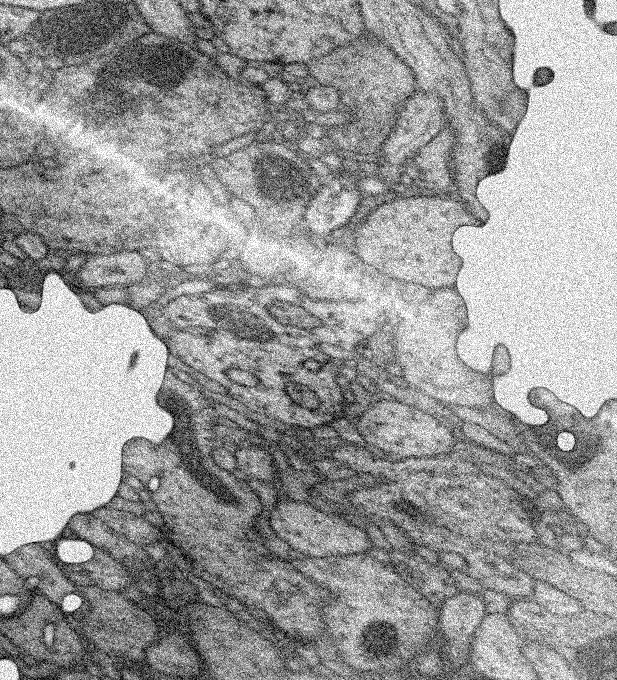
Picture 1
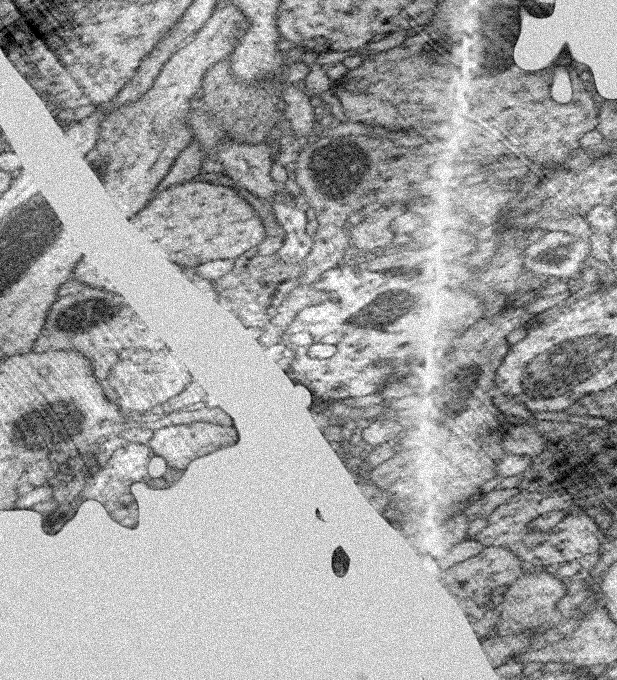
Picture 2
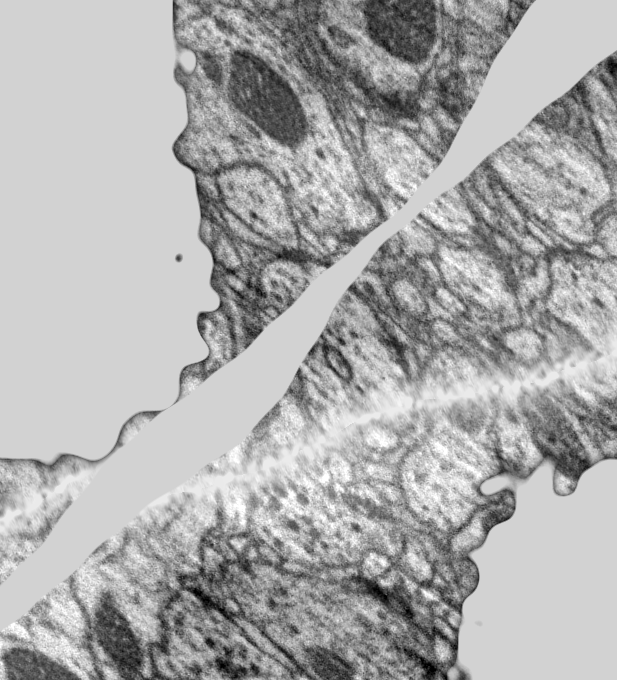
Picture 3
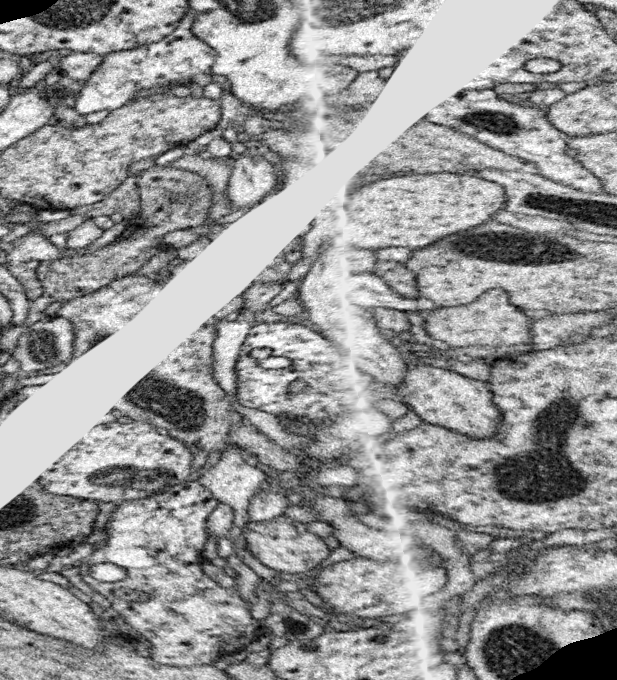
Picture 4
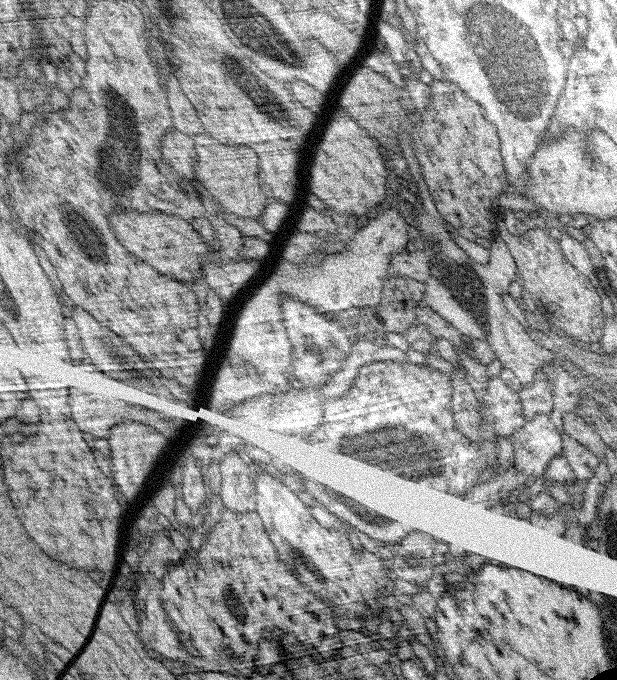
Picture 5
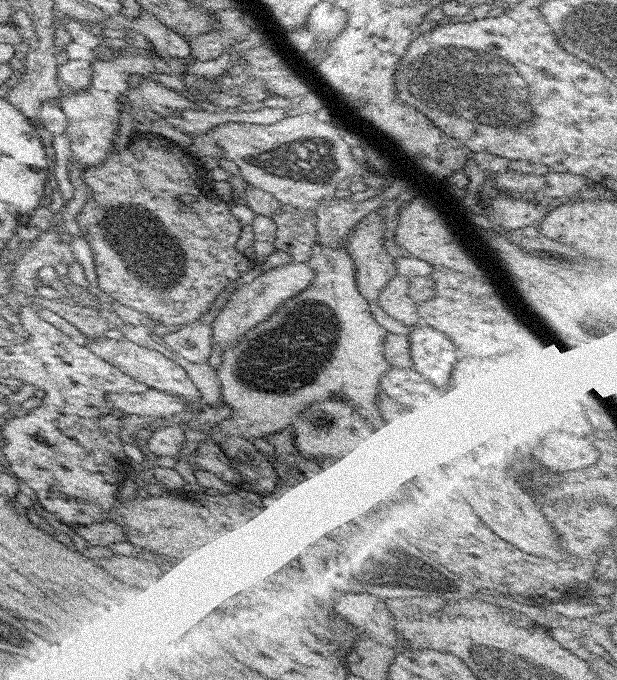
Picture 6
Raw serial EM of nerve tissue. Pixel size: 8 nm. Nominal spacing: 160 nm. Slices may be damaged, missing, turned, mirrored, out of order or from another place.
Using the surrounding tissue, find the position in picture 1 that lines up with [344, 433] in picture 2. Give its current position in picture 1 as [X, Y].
[296, 458]

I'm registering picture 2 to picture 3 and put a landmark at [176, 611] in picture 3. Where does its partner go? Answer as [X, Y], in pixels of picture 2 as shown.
[304, 21]

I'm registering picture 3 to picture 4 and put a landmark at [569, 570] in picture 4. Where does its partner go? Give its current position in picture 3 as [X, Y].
[310, 19]

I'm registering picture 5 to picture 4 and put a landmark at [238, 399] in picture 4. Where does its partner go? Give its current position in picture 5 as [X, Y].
[306, 410]

